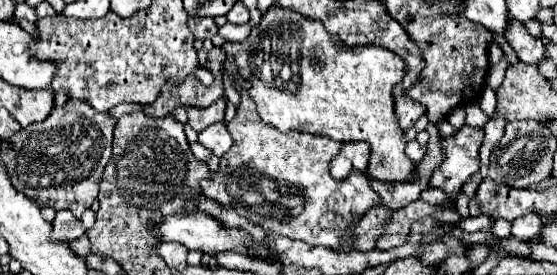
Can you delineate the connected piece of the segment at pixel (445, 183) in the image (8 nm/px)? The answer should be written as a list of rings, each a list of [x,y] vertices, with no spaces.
[[[462,126],[454,136],[442,140],[444,160],[430,178],[430,186],[444,190],[448,196],[442,208],[454,204],[458,192],[462,190],[470,174],[478,172],[480,146],[482,146],[482,128],[470,128],[470,126]]]

